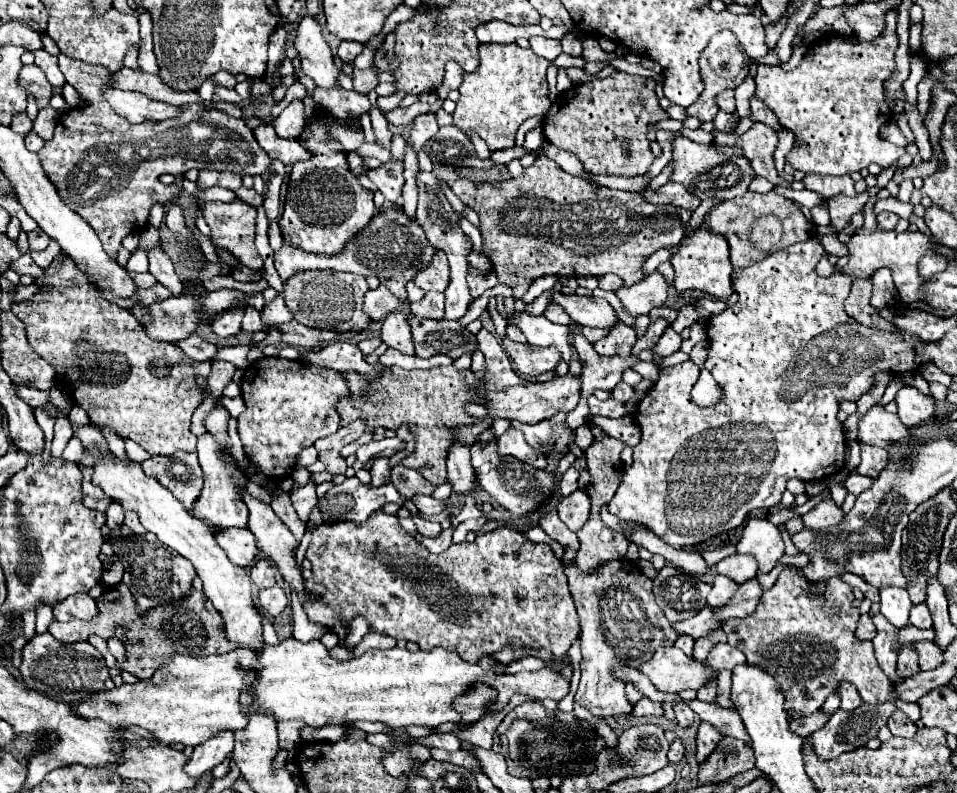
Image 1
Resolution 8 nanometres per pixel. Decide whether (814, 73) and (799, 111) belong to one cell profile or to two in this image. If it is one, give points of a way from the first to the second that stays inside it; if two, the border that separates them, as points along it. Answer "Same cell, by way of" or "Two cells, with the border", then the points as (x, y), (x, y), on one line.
Same cell, by way of (808, 92)

